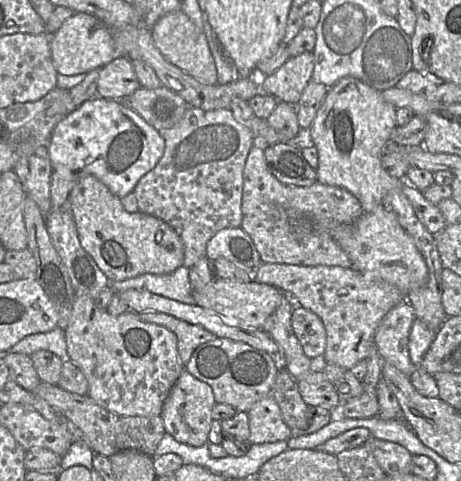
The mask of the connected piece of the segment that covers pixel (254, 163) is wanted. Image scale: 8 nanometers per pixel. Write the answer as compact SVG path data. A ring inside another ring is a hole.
M261 144L252 146L245 161L241 211L240 228L252 239L262 263L352 267L331 231L355 223L363 214L358 199L344 188L317 181L306 187L281 183L269 170Z

